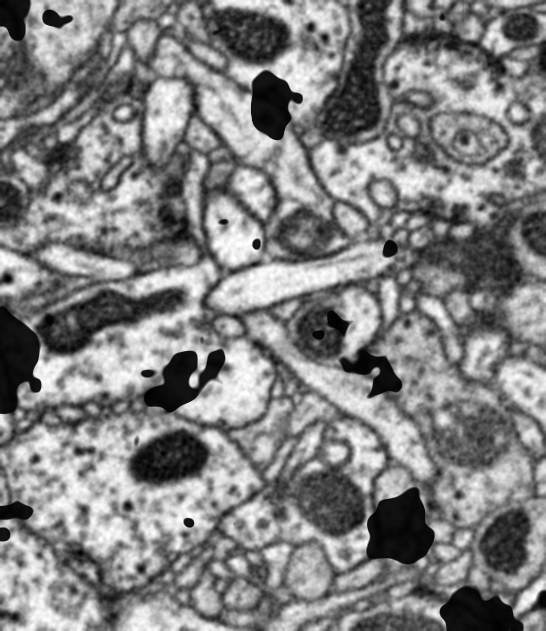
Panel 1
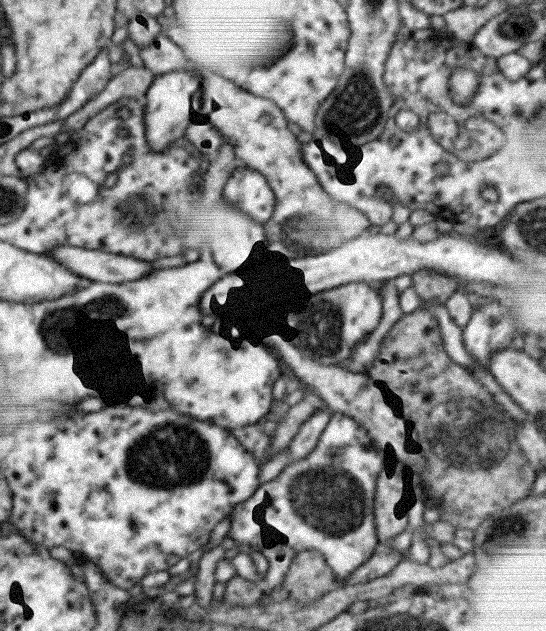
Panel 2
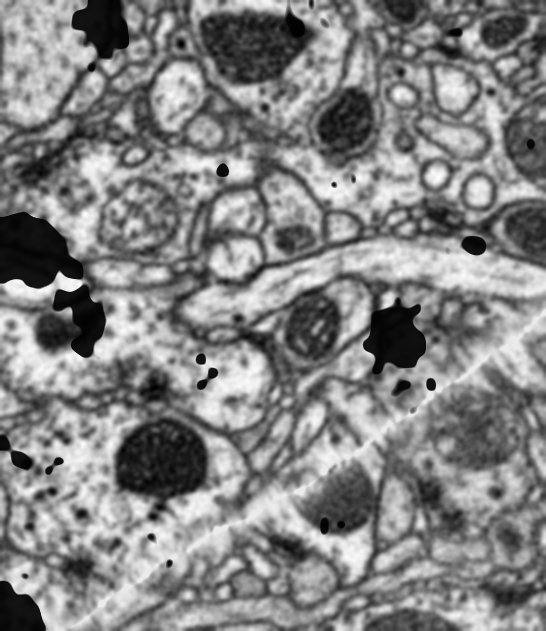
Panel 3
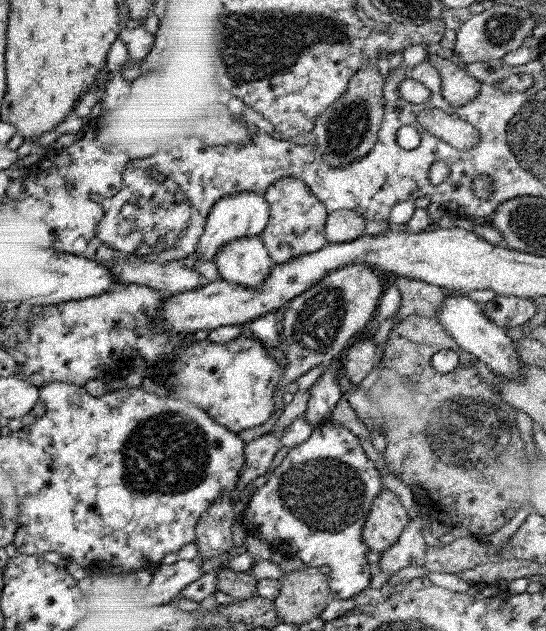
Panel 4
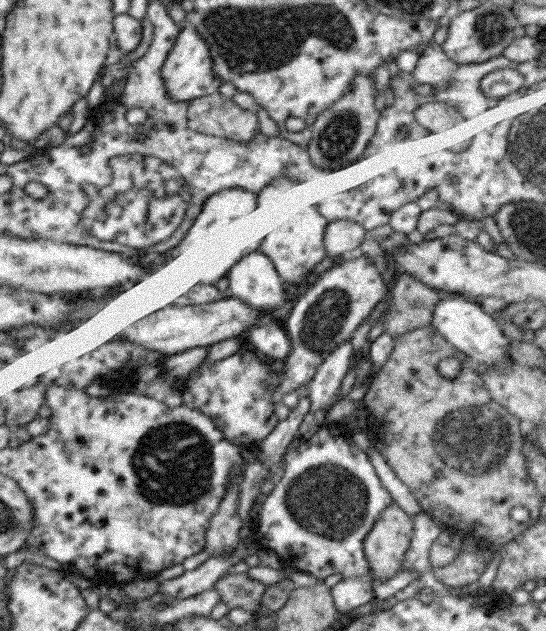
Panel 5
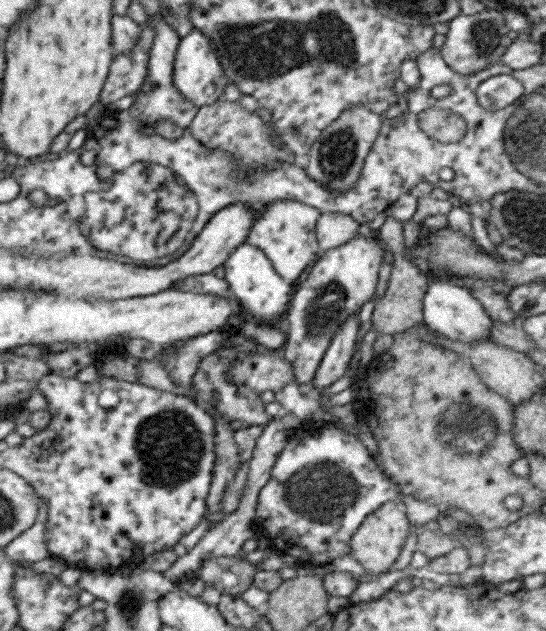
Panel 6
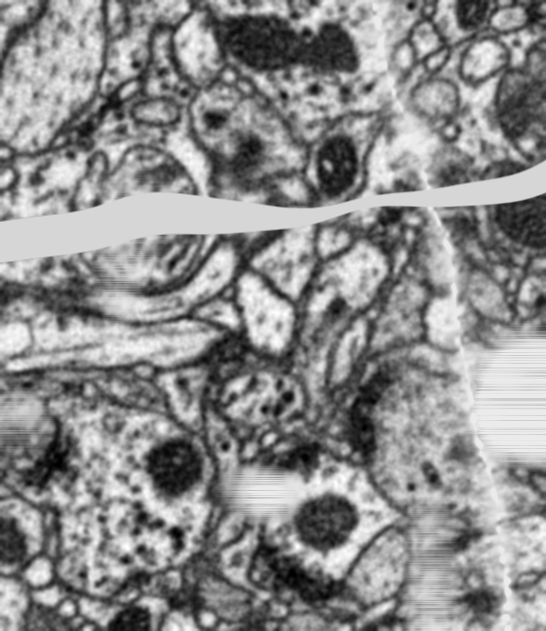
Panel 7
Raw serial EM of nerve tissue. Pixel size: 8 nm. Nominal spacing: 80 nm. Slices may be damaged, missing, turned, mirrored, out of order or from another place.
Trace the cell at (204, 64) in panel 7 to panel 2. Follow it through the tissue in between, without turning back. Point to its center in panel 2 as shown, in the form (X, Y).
(173, 99)

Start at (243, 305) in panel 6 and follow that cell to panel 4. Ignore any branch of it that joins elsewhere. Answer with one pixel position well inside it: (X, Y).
(244, 261)

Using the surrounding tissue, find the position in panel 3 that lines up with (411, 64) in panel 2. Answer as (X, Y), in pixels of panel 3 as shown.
(406, 68)

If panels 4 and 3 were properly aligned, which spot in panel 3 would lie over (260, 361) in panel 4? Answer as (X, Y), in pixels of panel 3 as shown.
(255, 365)

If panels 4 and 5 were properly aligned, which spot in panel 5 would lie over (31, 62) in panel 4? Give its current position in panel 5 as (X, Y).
(28, 56)

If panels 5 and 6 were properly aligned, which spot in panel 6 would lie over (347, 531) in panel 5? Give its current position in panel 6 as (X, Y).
(342, 521)

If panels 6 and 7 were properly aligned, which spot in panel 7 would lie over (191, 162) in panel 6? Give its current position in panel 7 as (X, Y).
(188, 148)

